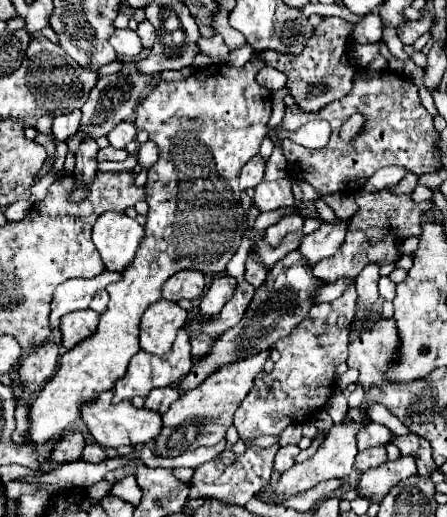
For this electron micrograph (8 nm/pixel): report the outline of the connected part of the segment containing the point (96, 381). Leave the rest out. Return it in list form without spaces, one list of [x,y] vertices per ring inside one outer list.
[[[252,56],[242,68],[234,68],[228,64],[212,64],[208,68],[196,70],[186,80],[158,80],[152,92],[136,108],[134,124],[140,130],[146,130],[150,134],[150,140],[154,140],[160,146],[160,158],[150,168],[146,180],[146,202],[150,206],[150,212],[144,224],[144,238],[134,260],[122,272],[122,280],[106,288],[110,294],[110,302],[106,312],[100,314],[100,324],[96,332],[62,356],[60,368],[54,374],[54,378],[46,382],[46,386],[36,394],[36,400],[28,416],[30,442],[42,444],[52,436],[62,434],[68,428],[68,424],[78,420],[78,410],[82,402],[90,402],[90,398],[96,398],[100,392],[112,390],[116,380],[120,380],[122,374],[126,374],[130,358],[140,350],[140,318],[144,310],[160,298],[160,288],[172,274],[180,270],[220,274],[226,270],[226,264],[236,254],[242,240],[244,214],[240,204],[238,176],[242,166],[258,154],[262,140],[268,136],[268,120],[272,114],[272,94],[256,82],[256,74],[264,66],[266,62],[260,56]]]

